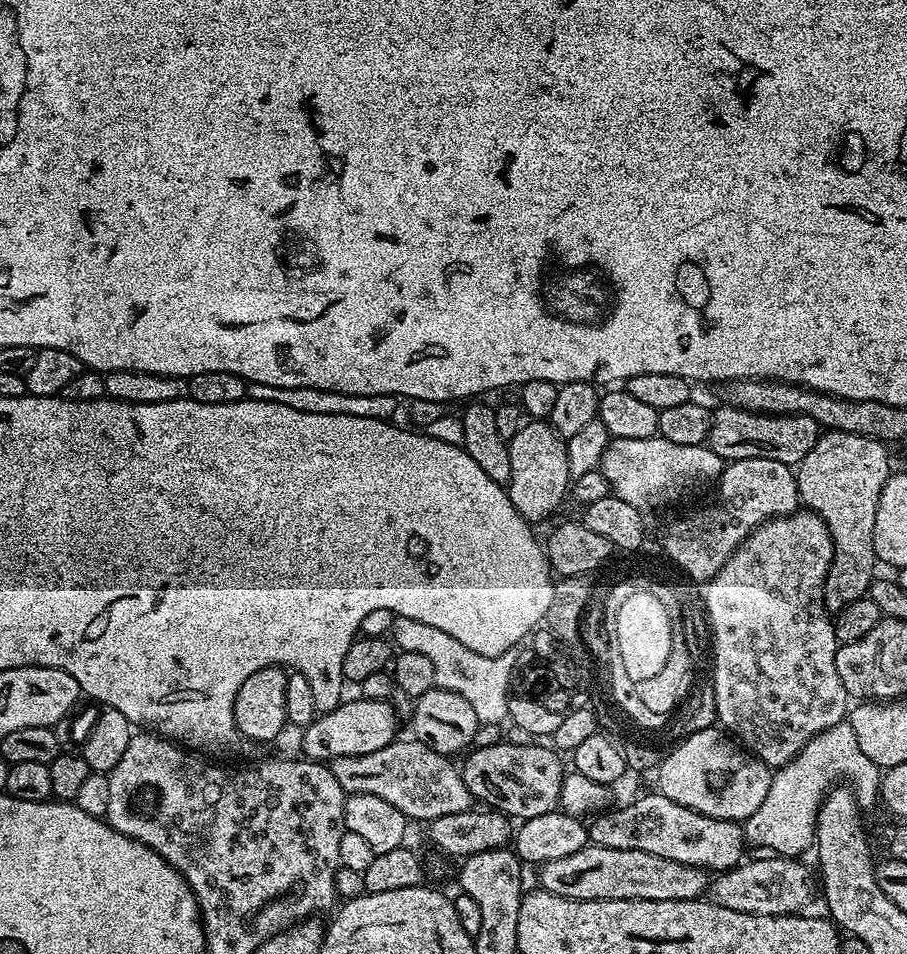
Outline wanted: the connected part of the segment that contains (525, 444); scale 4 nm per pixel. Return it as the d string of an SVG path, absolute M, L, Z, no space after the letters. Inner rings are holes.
M529 419L522 426L522 430L518 430L518 434L514 434L514 438L508 441L508 453L512 477L506 486L506 491L514 510L518 510L518 514L522 514L529 522L546 519L563 502L564 496L566 500L570 492L568 446L565 437L559 436L548 420Z

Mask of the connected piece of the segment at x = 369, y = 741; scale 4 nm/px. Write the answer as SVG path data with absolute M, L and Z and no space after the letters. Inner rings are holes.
M345 699L334 710L317 715L312 723L303 729L303 755L307 759L331 762L347 756L374 754L374 750L382 750L382 746L397 739L396 720L398 721L398 713L391 699L355 699Z

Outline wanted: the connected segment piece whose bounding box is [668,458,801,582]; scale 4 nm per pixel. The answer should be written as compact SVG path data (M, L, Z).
M742 458L725 463L715 488L713 504L690 511L688 520L673 524L668 532L668 549L672 558L676 557L675 567L684 571L689 581L712 580L756 527L801 507L795 471L782 462L774 462L774 458Z

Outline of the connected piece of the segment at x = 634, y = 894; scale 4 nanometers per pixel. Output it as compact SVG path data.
M589 843L587 848L570 854L567 858L554 858L552 862L539 865L539 887L562 898L575 900L698 900L707 893L710 876L698 866L686 866L670 858L658 858L658 854L646 854L642 850L610 850L606 846Z

